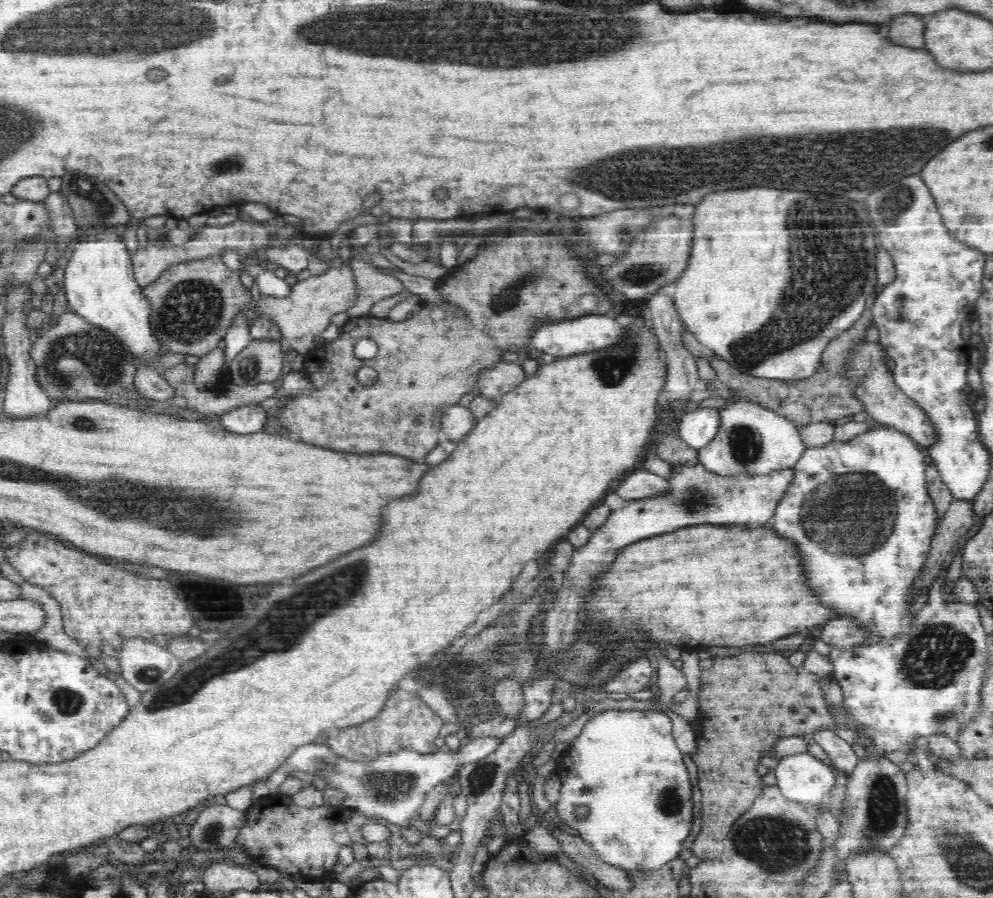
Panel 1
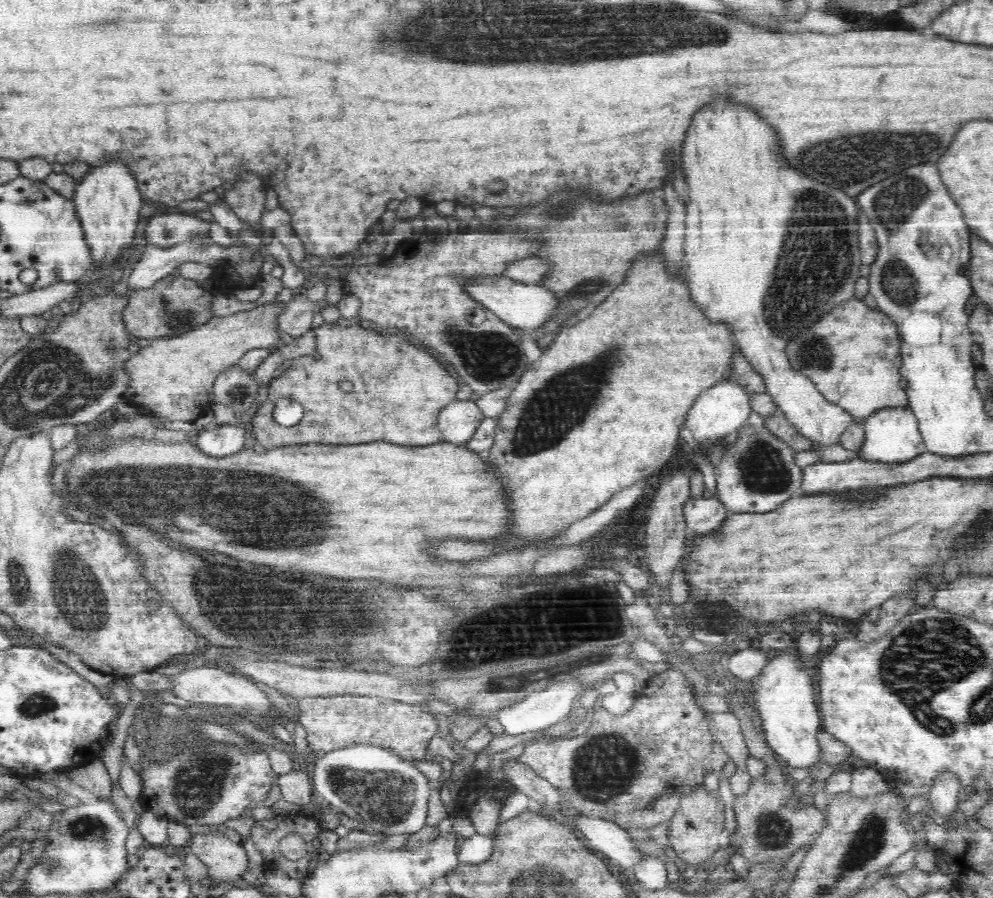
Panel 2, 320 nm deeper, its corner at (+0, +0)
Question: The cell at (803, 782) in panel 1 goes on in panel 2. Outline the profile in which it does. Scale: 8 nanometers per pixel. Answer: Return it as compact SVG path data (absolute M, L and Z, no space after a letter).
M791 653L777 654L758 673L749 687L754 689L753 708L761 720L767 743L774 749L784 765L790 764L798 768L814 765L822 761L820 743L816 733L821 726L821 717L817 711L818 674L812 667L804 667Z

